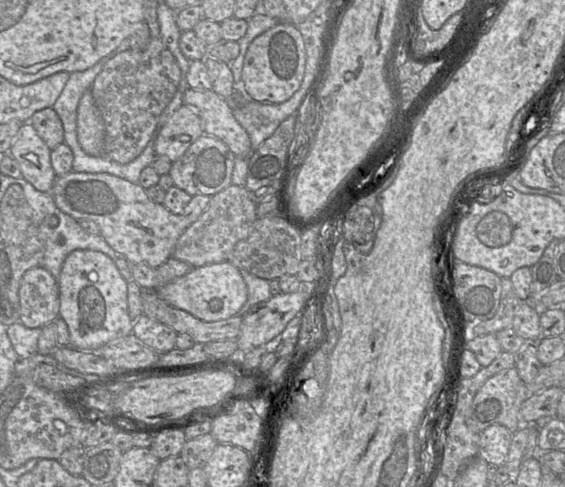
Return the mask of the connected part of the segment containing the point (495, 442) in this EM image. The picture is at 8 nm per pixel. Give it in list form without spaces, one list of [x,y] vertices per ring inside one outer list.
[[[491,425],[479,435],[478,457],[489,464],[504,465],[513,434],[503,425]]]

